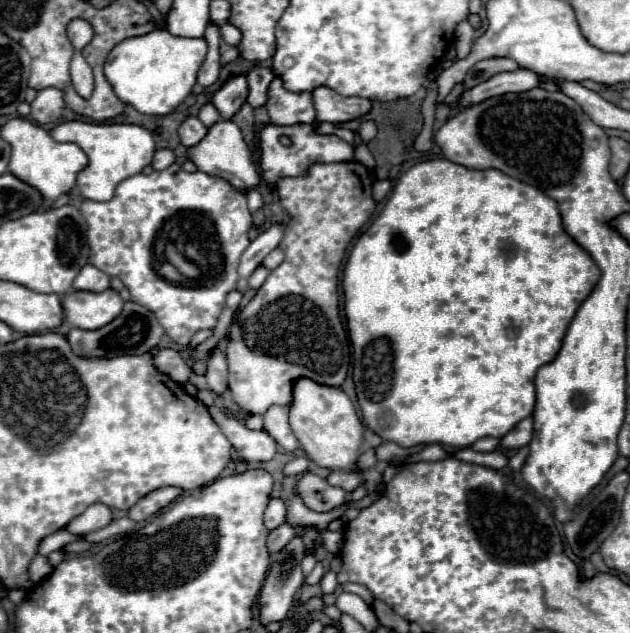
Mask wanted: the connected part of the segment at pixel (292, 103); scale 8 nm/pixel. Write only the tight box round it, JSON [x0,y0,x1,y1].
[265,76,315,126]

